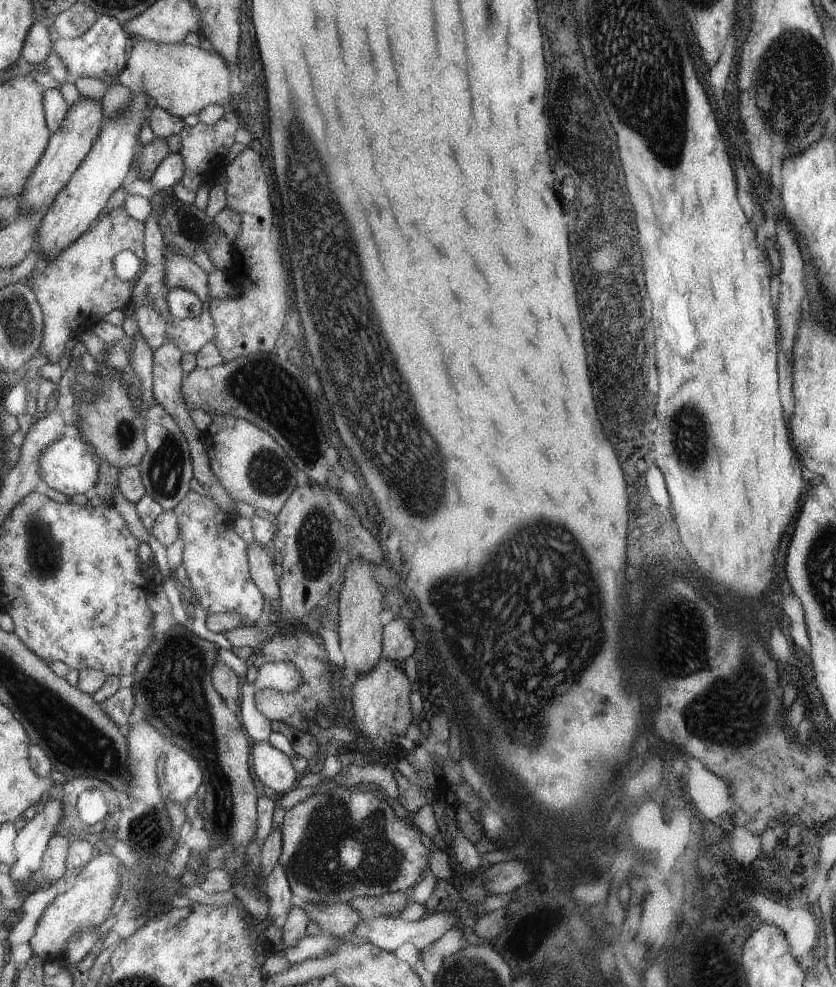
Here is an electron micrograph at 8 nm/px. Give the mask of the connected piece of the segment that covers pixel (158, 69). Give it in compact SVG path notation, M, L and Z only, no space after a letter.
M138 38L133 44L127 64L118 75L119 84L127 86L132 92L146 92L175 116L185 118L189 114L199 116L209 105L227 108L233 99L231 78L233 72L223 55L204 50L185 43L171 45Z

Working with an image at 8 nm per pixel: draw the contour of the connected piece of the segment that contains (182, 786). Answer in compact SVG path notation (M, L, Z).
M171 745L166 755L164 780L169 798L184 808L204 784L204 771L200 762L179 745Z

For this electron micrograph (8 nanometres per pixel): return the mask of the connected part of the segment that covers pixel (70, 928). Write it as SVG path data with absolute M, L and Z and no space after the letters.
M111 852L95 855L92 861L81 870L71 887L64 887L60 893L47 904L39 918L34 936L30 939L34 954L46 961L63 960L66 955L69 938L75 932L91 925L100 925L109 918L109 912L115 904L117 892L121 888L121 860Z

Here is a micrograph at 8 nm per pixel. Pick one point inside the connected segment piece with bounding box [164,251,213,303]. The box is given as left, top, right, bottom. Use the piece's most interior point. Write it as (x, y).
(182, 272)

